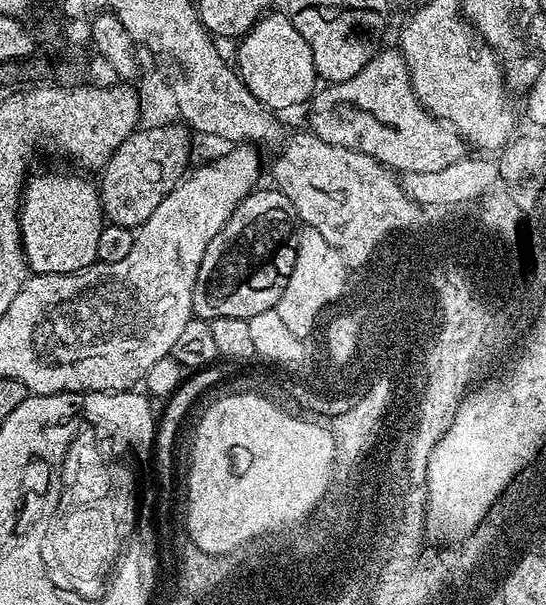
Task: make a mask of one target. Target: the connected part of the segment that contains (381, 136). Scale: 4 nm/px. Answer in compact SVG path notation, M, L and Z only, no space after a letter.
M395 47L392 48L386 49L385 52L384 49L377 51L376 55L372 57L372 60L366 62L366 66L362 66L362 70L358 70L358 74L354 74L354 78L350 78L341 84L328 84L327 86L321 87L319 91L313 95L310 101L312 113L308 116L309 122L312 123L312 125L310 125L310 131L312 135L322 138L322 142L330 142L334 146L353 148L362 154L373 156L378 163L384 165L384 167L389 170L397 170L396 168L398 168L399 170L397 171L402 174L405 172L430 174L430 170L446 170L446 166L450 166L451 163L458 162L466 156L466 150L464 150L464 148L466 149L465 141L454 131L454 129L452 129L452 127L437 120L431 112L427 112L424 107L420 105L420 100L416 97L414 90L412 89L410 74L408 73L408 67L404 61L404 53L397 50Z

